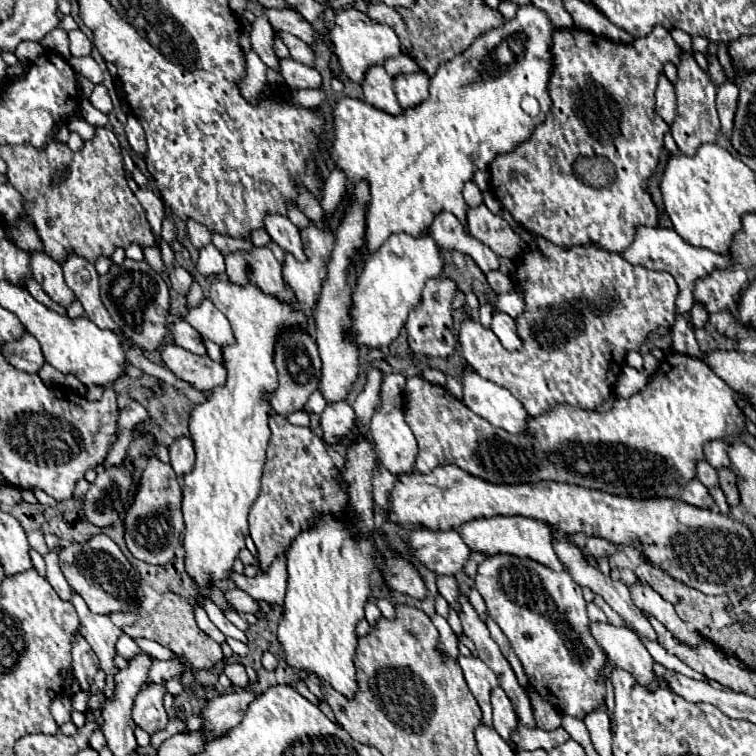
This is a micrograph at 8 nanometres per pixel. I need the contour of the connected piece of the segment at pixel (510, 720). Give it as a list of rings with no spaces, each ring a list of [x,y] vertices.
[[[496,686],[492,692],[492,710],[494,710],[494,728],[496,732],[510,744],[510,732],[516,724],[516,712],[512,708],[512,702],[508,700],[506,692],[502,692],[500,686]]]

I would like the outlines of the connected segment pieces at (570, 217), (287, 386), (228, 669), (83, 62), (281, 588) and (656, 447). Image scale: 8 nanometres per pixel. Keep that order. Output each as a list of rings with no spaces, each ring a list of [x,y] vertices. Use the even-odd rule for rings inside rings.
[[[654,26],[648,36],[636,38],[632,44],[612,42],[586,30],[556,30],[552,34],[550,52],[552,76],[548,92],[552,106],[546,120],[538,124],[534,134],[510,154],[494,158],[490,164],[490,190],[504,204],[510,216],[530,234],[542,236],[560,248],[598,246],[606,252],[622,254],[632,244],[638,226],[656,226],[656,208],[646,192],[646,182],[658,164],[664,134],[670,128],[654,110],[654,90],[664,64],[678,64],[680,46],[662,26]],[[594,156],[604,156],[614,164],[616,178],[612,184],[594,188],[576,176],[576,160]]]
[[[300,330],[284,332],[278,338],[274,362],[276,362],[276,370],[278,370],[278,390],[272,394],[270,406],[282,416],[304,410],[308,396],[318,388],[318,382],[320,382],[320,356],[318,356],[314,338]]]
[[[226,662],[226,664],[224,664],[224,674],[232,680],[234,686],[242,686],[242,688],[246,688],[248,682],[250,682],[248,676],[246,676],[244,666],[242,666],[240,662]]]
[[[86,56],[86,58],[70,58],[70,66],[74,68],[74,72],[86,76],[86,78],[92,80],[94,84],[100,84],[100,82],[102,82],[102,70],[100,70],[100,66],[94,62],[92,56]]]
[[[284,552],[276,556],[276,560],[270,564],[266,574],[258,574],[256,578],[248,578],[244,574],[238,574],[236,570],[228,572],[230,582],[234,582],[240,590],[250,594],[256,600],[276,602],[282,604],[286,594],[286,556]]]
[[[674,352],[664,356],[658,372],[650,376],[642,392],[630,398],[616,398],[610,410],[600,412],[572,404],[556,404],[538,418],[528,418],[526,434],[510,434],[488,424],[446,388],[430,384],[422,376],[412,376],[406,382],[404,418],[418,442],[416,470],[422,474],[430,474],[444,464],[454,464],[490,484],[534,484],[552,480],[630,498],[678,498],[680,488],[694,478],[696,462],[704,460],[704,444],[744,430],[744,416],[736,406],[738,396],[740,394],[718,378],[706,362]]]

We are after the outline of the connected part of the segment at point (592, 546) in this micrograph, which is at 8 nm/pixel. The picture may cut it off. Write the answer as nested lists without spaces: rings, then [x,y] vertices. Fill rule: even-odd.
[[[588,538],[588,542],[586,542],[586,546],[582,548],[584,552],[586,552],[586,558],[590,558],[590,556],[596,556],[596,558],[600,558],[600,556],[610,556],[610,554],[614,554],[616,550],[618,550],[620,546],[616,546],[616,544],[610,544],[608,540],[602,540],[602,538]]]

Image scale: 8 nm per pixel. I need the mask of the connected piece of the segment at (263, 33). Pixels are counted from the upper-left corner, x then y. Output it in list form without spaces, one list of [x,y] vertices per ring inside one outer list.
[[[248,2],[248,4],[246,4],[246,10],[250,10],[250,12],[256,16],[256,22],[252,24],[252,32],[250,32],[252,50],[260,56],[260,60],[262,60],[268,68],[278,70],[278,58],[274,56],[274,50],[272,50],[274,30],[270,28],[270,24],[266,24],[266,16],[262,16],[264,8],[262,8],[260,4]]]

